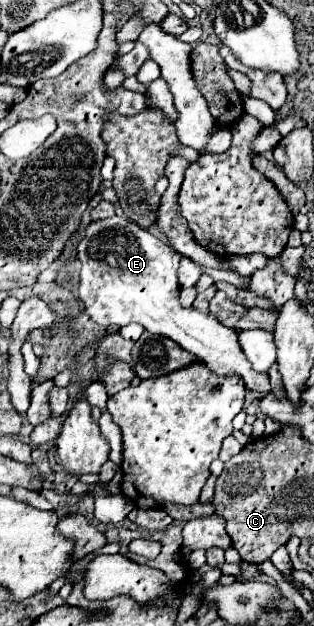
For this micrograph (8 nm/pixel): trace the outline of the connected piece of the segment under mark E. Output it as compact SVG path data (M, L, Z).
M123 214L93 220L87 224L85 238L79 244L79 260L79 300L85 304L85 312L93 322L117 328L137 322L151 334L175 340L181 348L203 360L213 372L239 374L245 380L245 386L257 392L271 390L269 376L255 372L251 362L243 356L233 328L219 324L211 314L181 308L177 282L181 254L161 242L155 234L129 222Z

